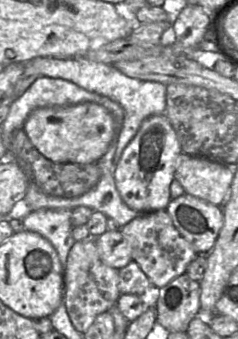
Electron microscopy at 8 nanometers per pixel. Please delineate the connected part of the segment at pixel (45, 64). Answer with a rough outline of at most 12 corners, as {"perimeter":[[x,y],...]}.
{"perimeter":[[37,57],[41,76],[70,81],[122,107],[118,164],[140,121],[165,114],[165,85],[84,57]]}

